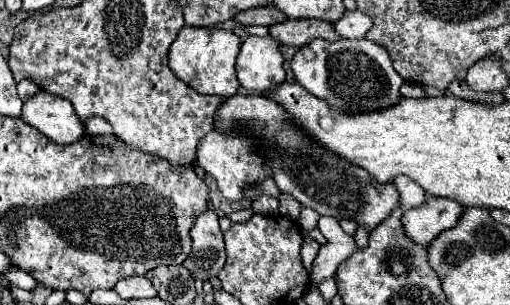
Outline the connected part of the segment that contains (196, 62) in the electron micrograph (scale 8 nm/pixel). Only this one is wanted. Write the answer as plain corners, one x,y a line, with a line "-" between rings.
184,26
178,38
170,46
168,66
184,84
194,88
198,94
228,98
228,96
235,96
240,88
234,70
238,50
240,50
240,38
230,30

